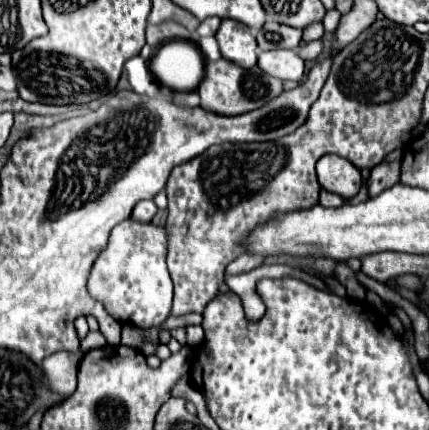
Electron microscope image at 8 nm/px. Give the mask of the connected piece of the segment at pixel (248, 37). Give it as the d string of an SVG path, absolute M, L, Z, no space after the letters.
M224 19L216 41L220 47L220 53L224 59L238 63L240 67L254 67L258 59L258 47L256 39L252 37L250 29L234 19Z

